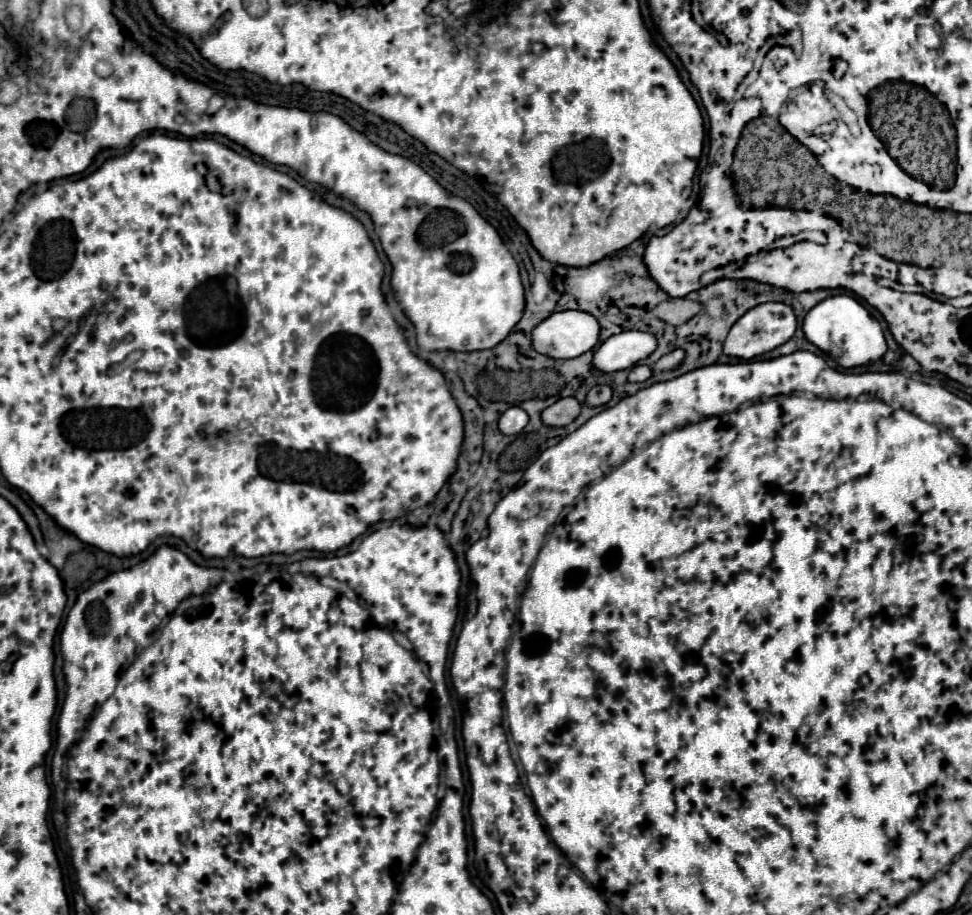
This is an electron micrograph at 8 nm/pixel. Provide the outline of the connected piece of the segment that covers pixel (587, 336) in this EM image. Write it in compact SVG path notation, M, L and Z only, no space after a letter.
M559 311L533 329L533 347L553 359L573 359L599 343L599 321L585 311Z

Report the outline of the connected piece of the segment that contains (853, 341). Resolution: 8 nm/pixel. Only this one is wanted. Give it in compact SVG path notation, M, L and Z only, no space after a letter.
M833 295L833 297L823 299L821 303L817 303L805 315L803 331L805 331L805 337L815 347L829 353L843 369L861 367L861 365L879 361L883 357L883 353L887 351L879 321L873 319L869 315L869 311L849 295Z

